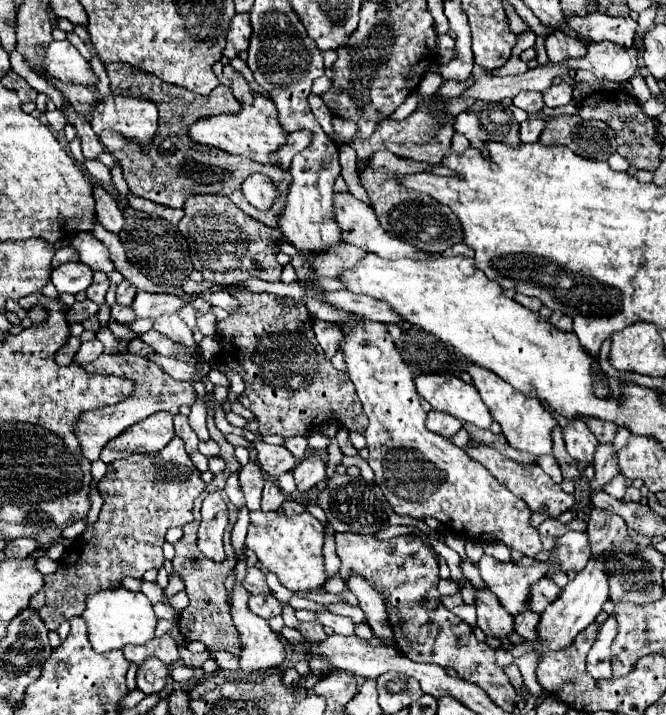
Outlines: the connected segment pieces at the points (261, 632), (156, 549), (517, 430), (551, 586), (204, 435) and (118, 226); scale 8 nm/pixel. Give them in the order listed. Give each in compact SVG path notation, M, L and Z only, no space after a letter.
M244 552L238 556L236 562L236 578L234 578L234 588L230 594L230 608L232 608L232 618L234 618L234 626L240 632L240 644L242 644L242 654L240 654L240 668L248 674L258 672L258 670L266 670L266 668L274 668L278 664L284 662L286 654L284 654L284 644L280 640L278 634L274 634L268 626L268 622L256 614L252 614L252 610L248 608L248 598L250 592L244 590L242 580L246 576L246 556Z
M178 436L160 452L132 454L110 462L104 480L98 484L104 500L98 520L76 538L58 570L44 578L44 588L32 598L32 606L38 608L48 630L56 630L60 622L80 616L86 596L116 588L126 576L142 578L146 570L160 568L166 532L194 522L192 506L204 488L200 470L192 464Z
M468 364L468 374L472 376L474 386L478 388L484 404L488 406L492 418L502 426L502 432L506 436L506 440L524 452L530 452L534 456L542 456L542 454L550 454L552 452L552 438L550 432L552 428L558 424L556 416L552 412L548 412L538 398L534 396L526 396L522 392L518 392L516 388L512 388L506 380L502 380L498 374L494 374L488 368L482 368L478 364Z
M542 578L542 580L538 580L538 582L534 582L534 584L530 586L530 598L528 598L528 602L526 602L526 608L532 610L532 612L542 614L542 612L546 610L546 606L548 606L552 600L556 600L558 594L560 594L560 588L558 588L552 580Z
M200 396L194 398L192 404L192 412L190 412L190 426L194 428L194 432L198 434L200 440L208 440L208 430L206 430L206 404Z
M92 180L92 188L94 188L94 202L96 202L96 216L98 220L102 220L104 228L118 234L124 226L124 216L116 204L116 200L104 190L104 186L96 180Z

